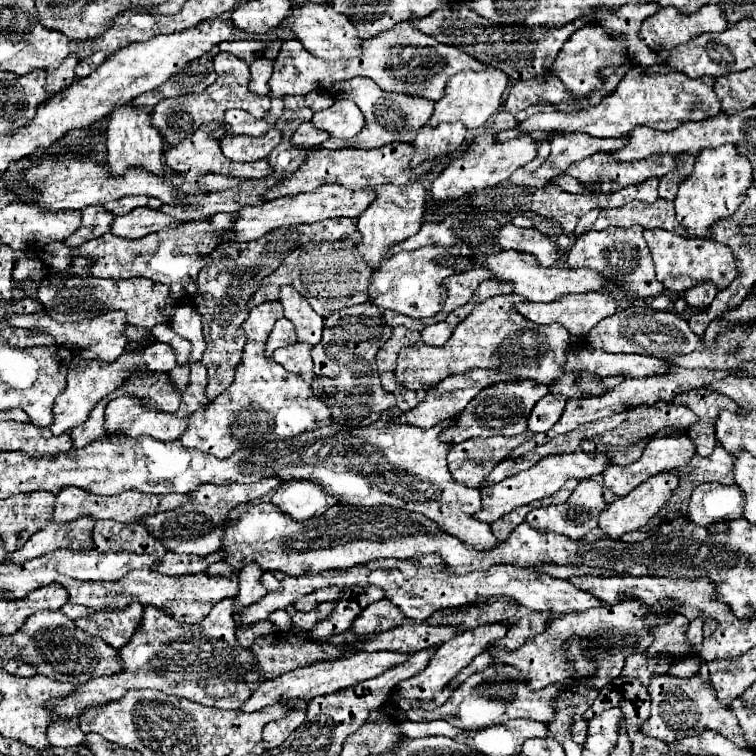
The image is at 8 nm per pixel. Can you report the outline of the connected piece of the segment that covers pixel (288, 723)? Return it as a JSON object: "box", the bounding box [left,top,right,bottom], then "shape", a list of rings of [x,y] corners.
{"box":[264,702,306,748],"shape":[[[286,702],[292,706],[290,714],[278,722],[270,722],[264,728],[264,748],[276,748],[280,746],[306,718],[306,702]]]}

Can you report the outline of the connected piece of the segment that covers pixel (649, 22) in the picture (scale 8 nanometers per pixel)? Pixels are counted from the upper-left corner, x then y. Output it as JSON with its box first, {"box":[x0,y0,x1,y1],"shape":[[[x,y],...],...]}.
{"box":[640,4,728,50],"shape":[[[708,4],[694,14],[684,14],[672,6],[658,10],[658,14],[646,18],[640,28],[640,38],[644,44],[654,50],[672,50],[674,46],[704,34],[704,32],[722,32],[728,28],[726,14],[720,6]]]}

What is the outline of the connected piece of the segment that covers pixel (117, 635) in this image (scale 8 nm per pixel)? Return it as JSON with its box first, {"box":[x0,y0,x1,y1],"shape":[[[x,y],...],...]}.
{"box":[84,602,142,650],"shape":[[[132,602],[126,610],[118,612],[106,612],[98,610],[92,612],[84,622],[84,630],[90,630],[90,634],[100,636],[106,644],[114,646],[116,650],[126,646],[132,638],[132,634],[138,630],[142,622],[142,604]]]}

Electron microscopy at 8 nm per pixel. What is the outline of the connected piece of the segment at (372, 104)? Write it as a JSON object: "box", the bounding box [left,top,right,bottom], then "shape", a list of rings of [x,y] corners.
{"box":[334,76,434,148],"shape":[[[358,76],[356,82],[352,82],[352,86],[350,86],[350,80],[334,84],[334,96],[352,100],[366,118],[366,124],[356,136],[355,142],[348,140],[348,148],[380,148],[390,142],[414,142],[418,130],[424,124],[428,124],[428,118],[432,116],[432,110],[434,110],[434,102],[428,98],[384,92],[382,88],[378,88],[374,80],[362,78],[362,76]]]}

